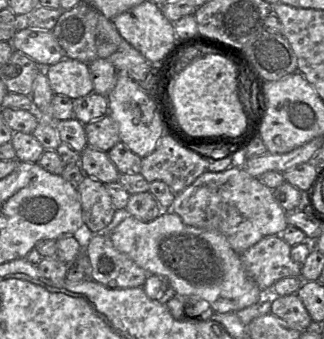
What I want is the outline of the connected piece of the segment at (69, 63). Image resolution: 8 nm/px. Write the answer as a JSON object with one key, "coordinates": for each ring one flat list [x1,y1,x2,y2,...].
{"coordinates":[[63,58,45,68,52,90,73,100,94,92,89,63,73,58]]}

